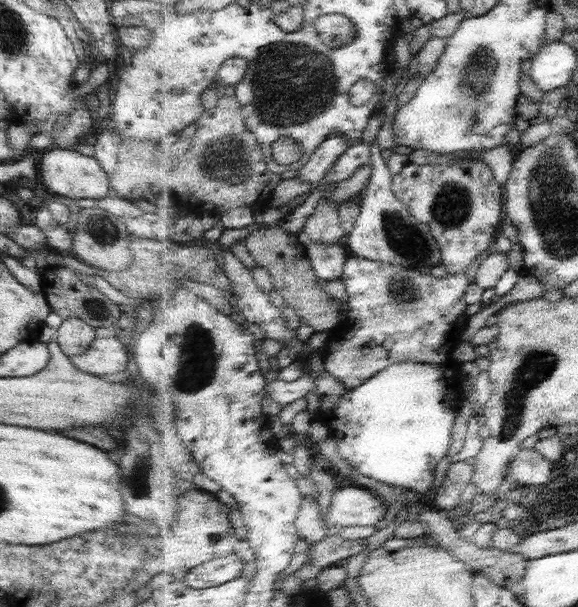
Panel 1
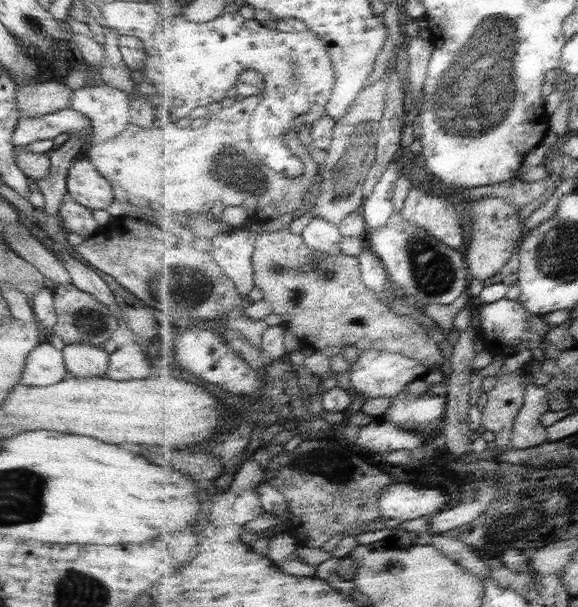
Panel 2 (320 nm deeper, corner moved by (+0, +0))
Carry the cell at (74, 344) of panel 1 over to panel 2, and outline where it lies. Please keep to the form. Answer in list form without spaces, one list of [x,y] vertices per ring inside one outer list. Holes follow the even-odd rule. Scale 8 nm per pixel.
[[[78,343],[65,345],[60,352],[68,376],[77,379],[105,376],[108,354],[101,348]]]

